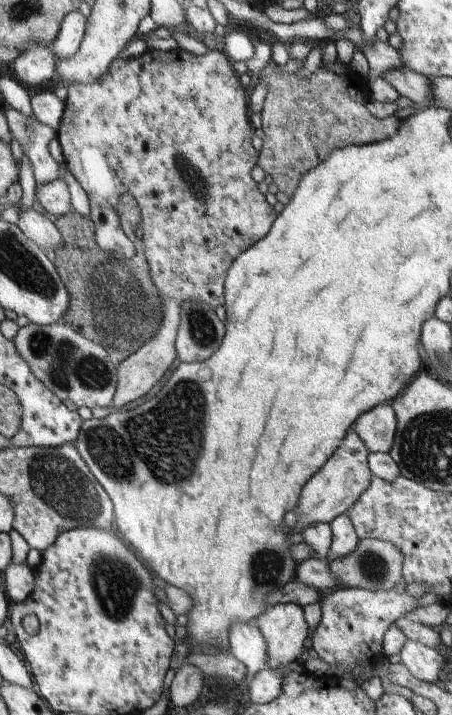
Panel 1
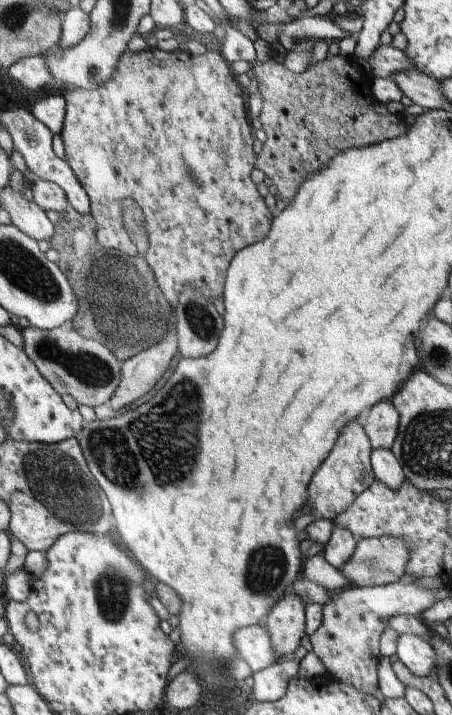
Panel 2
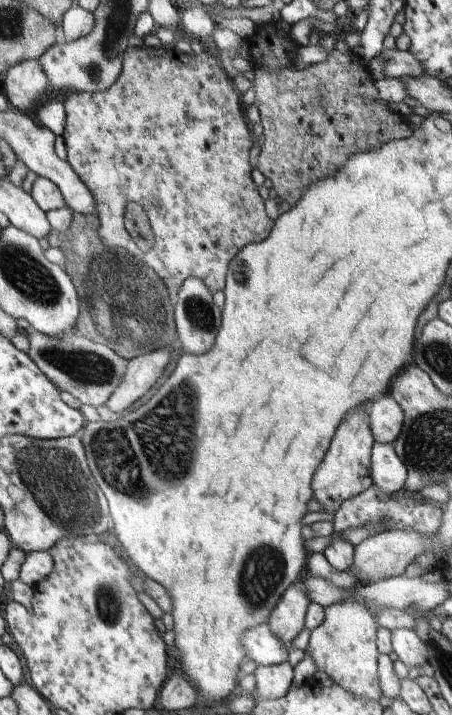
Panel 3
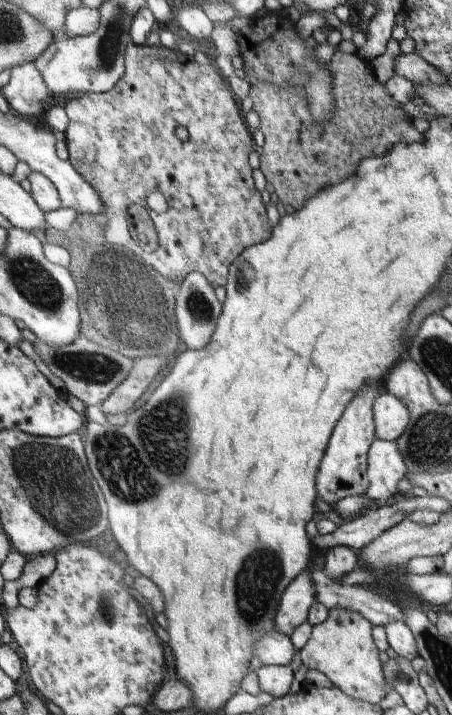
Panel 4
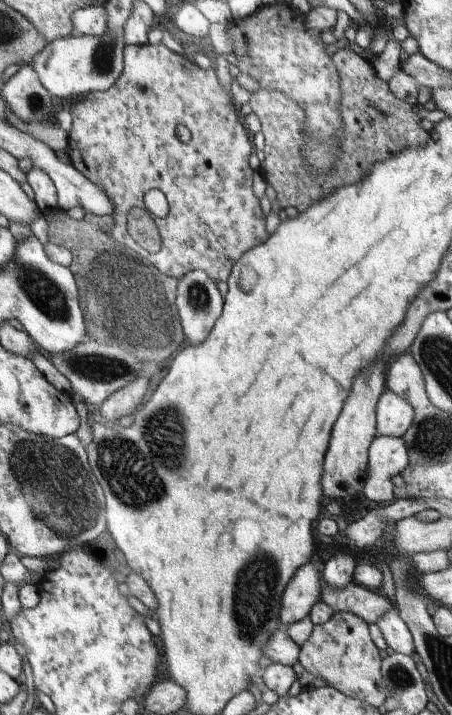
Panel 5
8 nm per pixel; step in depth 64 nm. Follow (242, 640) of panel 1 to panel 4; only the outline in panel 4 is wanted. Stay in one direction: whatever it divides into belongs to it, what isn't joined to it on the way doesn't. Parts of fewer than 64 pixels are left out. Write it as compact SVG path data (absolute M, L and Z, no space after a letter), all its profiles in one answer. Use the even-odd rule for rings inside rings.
M275 628L263 638L255 642L255 656L265 664L265 666L289 666L289 662L295 656L295 646L291 644L289 636L277 632Z

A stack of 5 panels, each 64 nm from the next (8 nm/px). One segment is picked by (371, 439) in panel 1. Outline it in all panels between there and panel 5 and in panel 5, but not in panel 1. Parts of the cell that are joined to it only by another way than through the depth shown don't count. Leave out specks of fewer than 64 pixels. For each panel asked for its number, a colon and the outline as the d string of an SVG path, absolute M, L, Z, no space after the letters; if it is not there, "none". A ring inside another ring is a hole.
2: M381 400L371 406L363 426L373 450L391 450L399 434L399 412L391 400Z
3: M381 394L373 400L369 406L369 426L373 440L379 444L393 444L399 438L405 426L405 414L391 394Z
4: M381 390L373 404L373 422L375 440L395 442L409 426L409 410L399 398L389 394L387 390Z
5: M385 388L385 392L377 402L375 418L377 418L377 428L375 428L377 438L379 436L401 438L409 430L409 426L413 426L415 410L405 398Z

